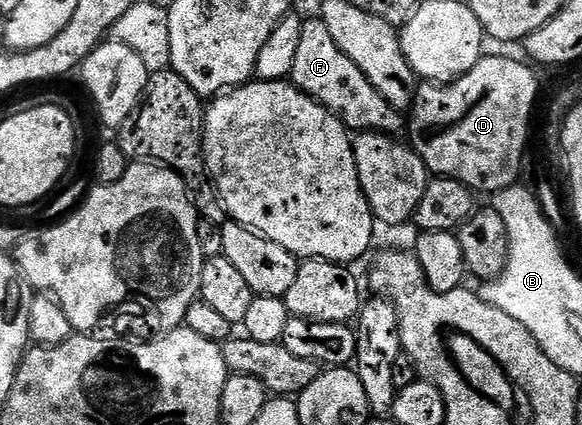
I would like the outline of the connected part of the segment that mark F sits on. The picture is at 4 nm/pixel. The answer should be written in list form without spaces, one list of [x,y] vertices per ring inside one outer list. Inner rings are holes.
[[[319,17],[304,19],[302,42],[298,44],[298,54],[294,57],[290,82],[322,104],[331,115],[342,120],[349,132],[381,131],[383,135],[396,137],[405,130],[405,116],[395,111],[386,97],[382,97],[382,93],[378,93],[378,89],[366,81],[366,73],[362,73],[362,69],[358,69],[358,65],[354,65],[354,61],[350,61],[342,49],[338,49],[330,29],[326,29],[324,20]]]

